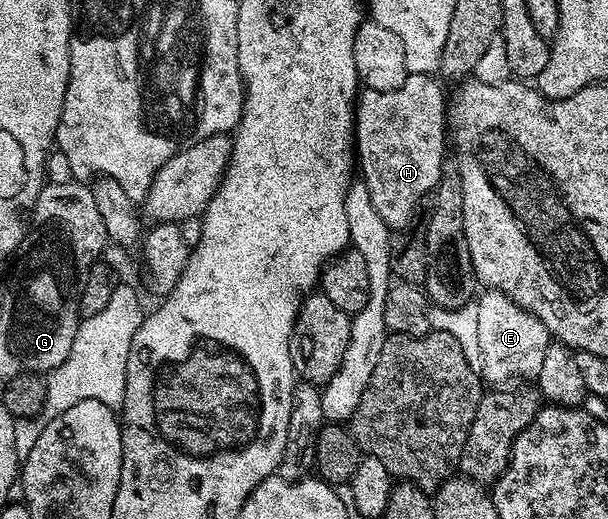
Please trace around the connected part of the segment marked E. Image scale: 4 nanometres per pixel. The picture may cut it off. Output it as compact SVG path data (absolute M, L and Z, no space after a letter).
M483 291L476 303L476 355L482 359L480 375L483 381L490 386L510 386L515 382L533 381L540 374L540 366L544 366L544 350L548 350L552 343L544 322L512 302L512 298L508 298L503 292Z

